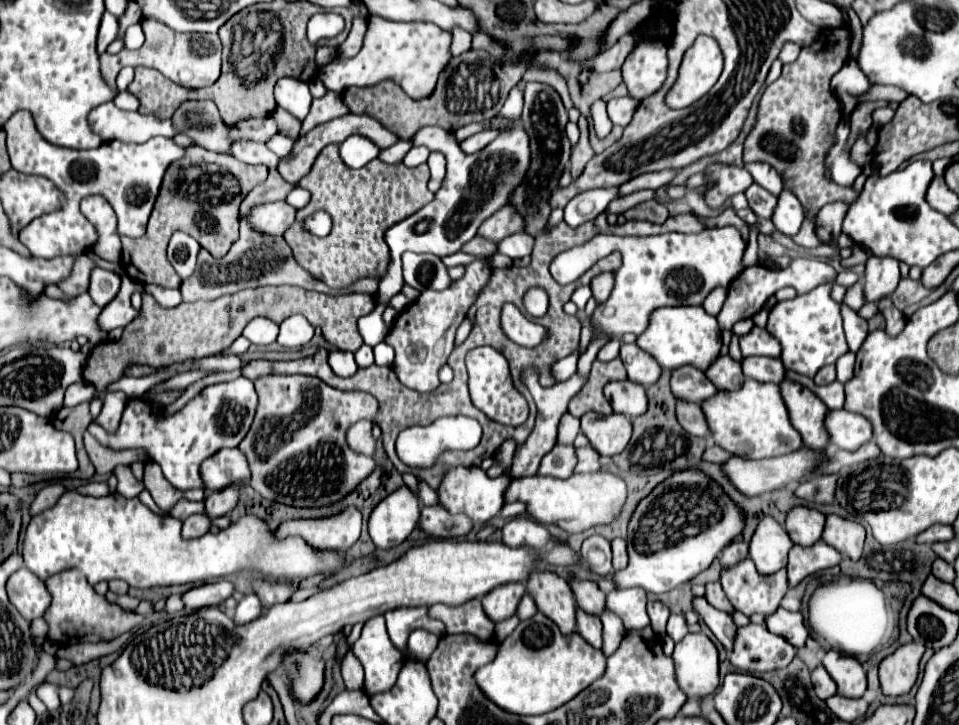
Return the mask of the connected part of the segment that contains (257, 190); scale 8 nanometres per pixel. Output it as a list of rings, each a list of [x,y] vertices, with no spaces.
[[[270,172],[268,178],[254,186],[250,190],[250,194],[246,196],[246,200],[242,202],[242,208],[240,210],[246,210],[248,206],[252,204],[258,204],[258,202],[268,202],[268,200],[284,200],[286,194],[294,190],[294,184],[290,182],[284,182],[284,178],[278,174],[278,172]]]

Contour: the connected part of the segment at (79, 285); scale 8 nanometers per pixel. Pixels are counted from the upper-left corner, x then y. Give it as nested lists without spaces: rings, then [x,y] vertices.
[[[80,254],[78,260],[74,260],[74,268],[72,268],[70,276],[66,280],[62,280],[62,284],[58,284],[58,288],[68,296],[78,296],[78,294],[86,292],[92,268],[94,268],[94,262],[86,254]]]

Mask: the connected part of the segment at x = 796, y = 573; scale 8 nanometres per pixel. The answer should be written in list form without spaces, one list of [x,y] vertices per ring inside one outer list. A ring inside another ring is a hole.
[[[818,540],[818,544],[812,544],[810,548],[802,548],[794,544],[788,558],[788,584],[796,586],[802,578],[810,576],[812,572],[832,568],[840,560],[842,554],[836,548],[830,548],[822,540]]]

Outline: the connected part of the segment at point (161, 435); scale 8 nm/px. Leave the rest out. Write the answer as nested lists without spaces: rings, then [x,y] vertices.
[[[244,376],[206,386],[198,396],[194,396],[184,408],[174,412],[172,416],[166,416],[158,404],[150,404],[146,398],[130,398],[120,428],[113,433],[106,432],[101,426],[92,421],[87,430],[102,446],[108,446],[112,450],[138,450],[144,448],[146,456],[160,464],[166,480],[178,488],[178,490],[190,490],[190,488],[202,488],[200,478],[200,462],[214,452],[218,452],[224,446],[238,446],[240,440],[250,430],[250,424],[254,420],[258,396],[254,390],[254,384],[246,380]]]

